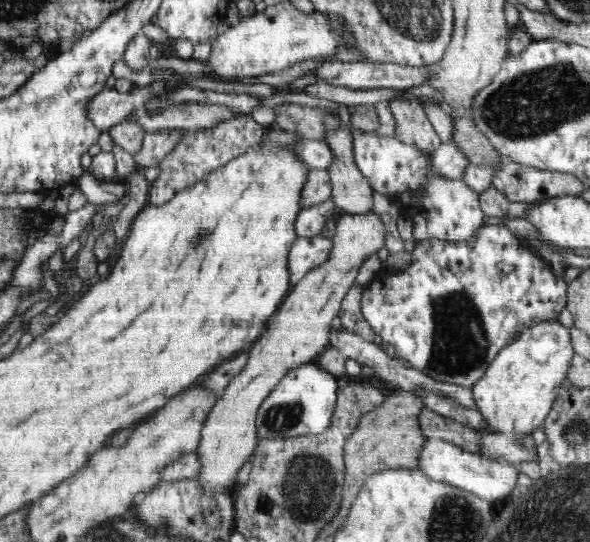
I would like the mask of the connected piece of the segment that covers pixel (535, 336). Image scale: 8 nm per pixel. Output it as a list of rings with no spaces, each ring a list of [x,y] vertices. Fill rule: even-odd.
[[[558,320],[541,322],[523,330],[511,345],[496,355],[484,375],[470,387],[475,409],[488,426],[478,432],[481,437],[479,454],[482,457],[517,466],[531,459],[520,441],[544,424],[559,396],[560,386],[567,377],[574,355],[570,329],[564,328]]]

